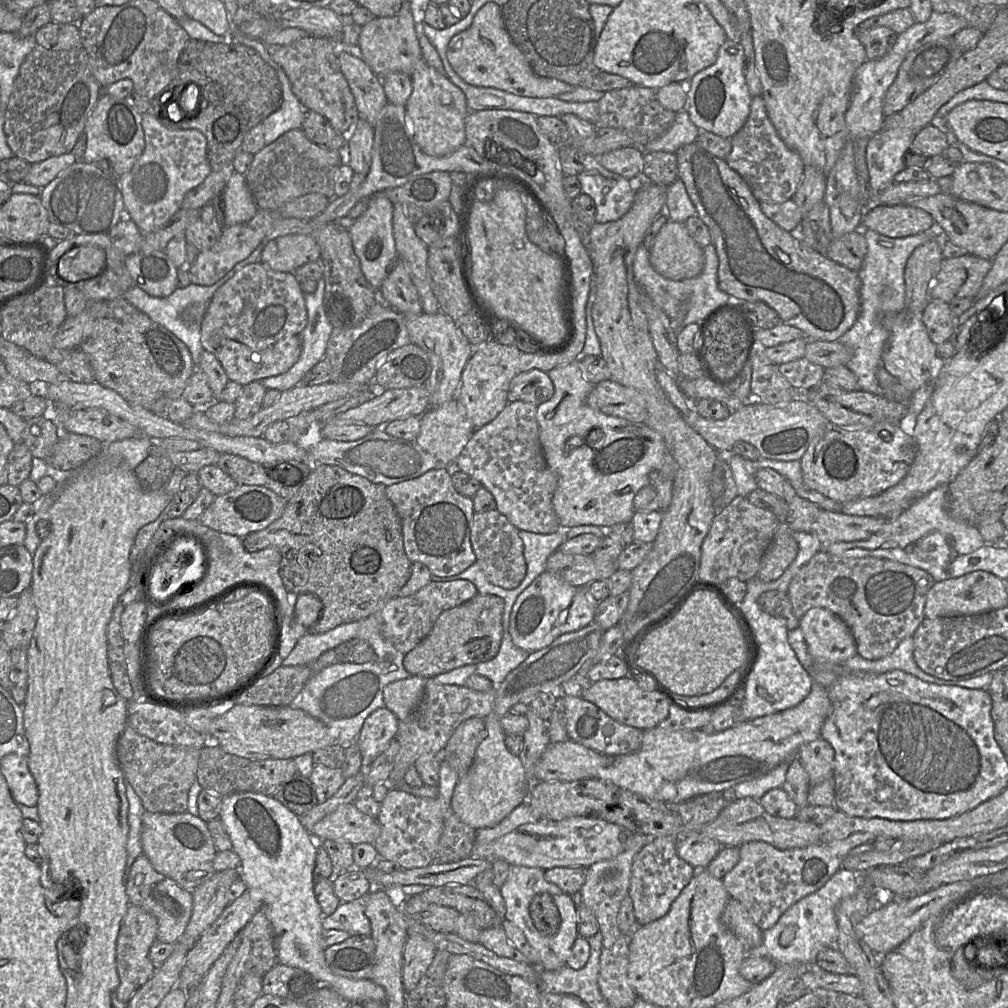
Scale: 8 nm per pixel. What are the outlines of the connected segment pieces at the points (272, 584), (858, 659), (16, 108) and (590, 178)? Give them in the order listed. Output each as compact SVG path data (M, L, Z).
M183 517L167 519L160 524L156 533L160 533L160 544L155 548L159 549L159 558L163 555L168 546L184 538L202 541L209 551L210 566L206 577L192 591L180 594L178 596L180 602L173 605L173 609L186 609L202 605L235 587L245 584L256 584L270 590L281 606L283 622L278 656L280 656L281 659L286 658L298 640L306 634L306 627L302 623L299 615L297 615L298 611L296 611L294 607L292 595L284 588L280 577L281 553L278 549L267 547L260 551L249 552L245 549L242 538L213 530L204 526L199 519L186 520Z
M911 638L903 640L889 655L878 660L866 660L860 654L847 660L840 667L846 671L862 671L870 673L885 673L894 669L902 670L917 678L939 685L951 685L950 681L929 676L915 662L913 655L913 641Z
M37 45L22 63L14 82L4 124L7 143L16 157L31 164L69 153L84 134L87 118L103 93L115 98L127 99L133 91L134 86L130 79L122 79L102 88L91 71L83 47L71 50L49 50Z
M583 154L584 170L576 177L581 185L581 192L590 196L595 204L595 220L606 223L620 219L631 208L635 196L635 182L604 168L593 156Z

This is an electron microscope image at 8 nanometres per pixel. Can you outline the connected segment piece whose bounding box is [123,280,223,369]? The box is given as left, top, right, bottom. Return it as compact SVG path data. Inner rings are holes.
M223 280L212 286L200 286L191 283L184 288L178 287L172 294L163 298L152 297L134 285L123 295L123 298L136 307L139 311L147 315L151 320L162 325L176 337L178 337L188 347L196 369L203 351L200 340L200 329L199 327L192 328L186 325L181 319L181 314L187 307L193 304L208 303L211 300L213 294L222 284Z

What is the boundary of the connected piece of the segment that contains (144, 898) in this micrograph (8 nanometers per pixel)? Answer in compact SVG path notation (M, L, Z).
M143 853L133 862L125 887L129 904L142 908L156 918L157 941L175 945L185 932L191 917L193 904L191 891L182 888L171 878L157 872Z

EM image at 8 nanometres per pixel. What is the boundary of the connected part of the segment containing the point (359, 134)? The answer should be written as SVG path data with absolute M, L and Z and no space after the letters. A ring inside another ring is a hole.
M360 118L353 130L346 136L349 151L348 165L355 173L366 175L371 166L373 128Z

